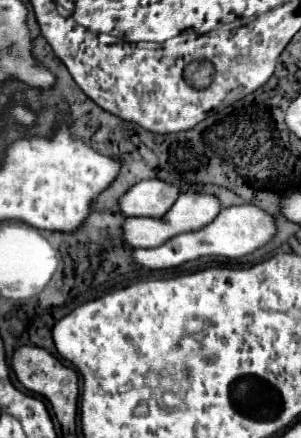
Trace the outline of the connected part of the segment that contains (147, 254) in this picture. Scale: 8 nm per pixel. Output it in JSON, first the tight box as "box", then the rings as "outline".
{"box":[132,205,276,269],"outline":[[[240,205],[240,207],[226,207],[222,213],[212,221],[212,225],[206,225],[200,231],[182,233],[168,243],[156,247],[156,249],[136,249],[132,253],[134,261],[142,267],[150,269],[170,269],[184,265],[186,261],[196,261],[200,257],[226,257],[226,259],[240,259],[244,255],[250,255],[258,251],[260,247],[268,245],[276,237],[276,217],[264,211],[258,205]]]}

